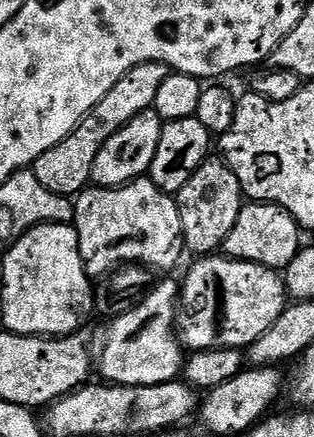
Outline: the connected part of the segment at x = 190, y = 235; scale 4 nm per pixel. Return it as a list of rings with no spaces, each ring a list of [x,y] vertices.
[[[209,158],[202,166],[198,166],[190,182],[186,182],[186,186],[175,193],[174,199],[182,218],[185,249],[189,253],[192,251],[196,258],[211,256],[223,249],[226,238],[230,230],[234,230],[234,222],[238,222],[238,214],[246,203],[238,174],[234,174],[234,170],[230,170],[230,166],[220,158]]]

